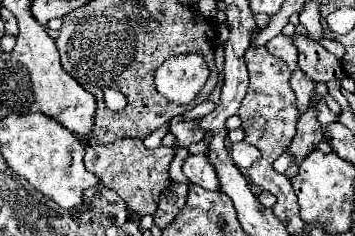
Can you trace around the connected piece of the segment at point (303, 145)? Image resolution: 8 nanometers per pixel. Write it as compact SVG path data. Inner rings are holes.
M317 84L315 86L315 94L311 100L311 106L307 108L307 112L297 120L297 132L295 138L289 142L287 150L291 150L291 156L295 158L295 164L289 166L289 170L285 170L285 176L291 180L297 172L299 172L299 162L303 158L307 158L307 154L311 150L317 148L317 144L323 140L323 128L317 122L317 102L321 100L321 94L327 94L327 86L325 84Z

